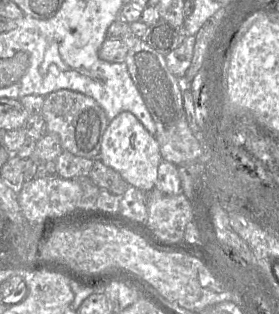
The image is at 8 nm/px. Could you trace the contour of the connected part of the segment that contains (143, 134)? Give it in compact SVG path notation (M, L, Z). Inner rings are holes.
M121 112L109 121L98 158L104 165L118 172L130 186L145 193L155 188L158 167L162 162L159 144L155 136L151 135L132 113Z

